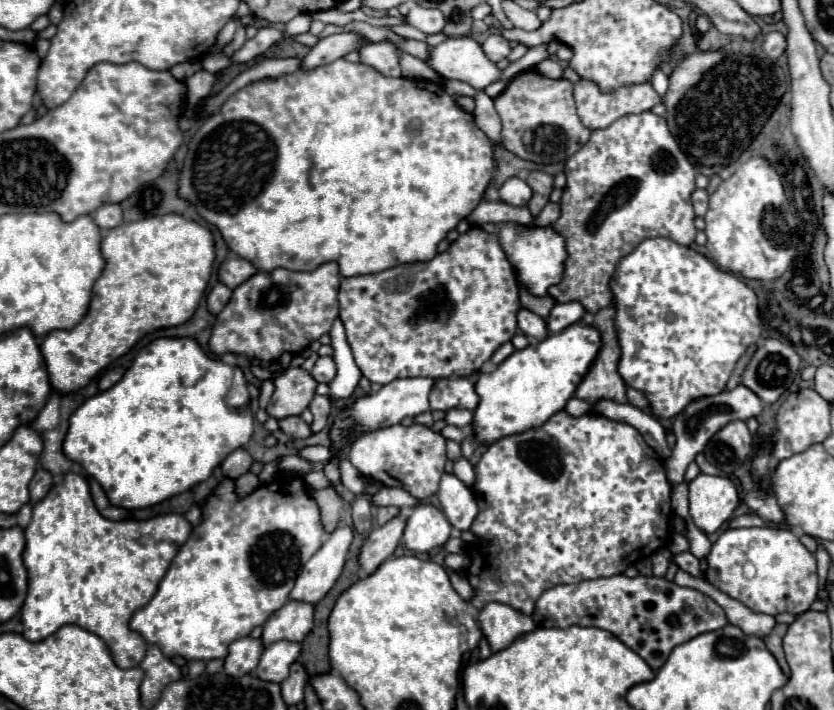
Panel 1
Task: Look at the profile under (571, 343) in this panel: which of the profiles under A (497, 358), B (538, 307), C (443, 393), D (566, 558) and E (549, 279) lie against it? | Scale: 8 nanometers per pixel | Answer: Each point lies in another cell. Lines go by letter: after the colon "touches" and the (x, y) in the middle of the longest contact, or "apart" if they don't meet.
A: touches (506, 357)
B: apart
C: touches (476, 393)
D: touches (526, 429)
E: apart

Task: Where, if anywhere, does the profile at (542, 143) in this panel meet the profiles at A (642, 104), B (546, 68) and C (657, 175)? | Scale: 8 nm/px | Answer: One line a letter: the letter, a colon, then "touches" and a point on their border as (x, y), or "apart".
A: touches (576, 110)
B: touches (546, 75)
C: touches (580, 147)

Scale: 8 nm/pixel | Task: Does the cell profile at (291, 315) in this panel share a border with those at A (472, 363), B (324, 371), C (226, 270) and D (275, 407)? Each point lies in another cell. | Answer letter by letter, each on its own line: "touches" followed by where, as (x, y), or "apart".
A: touches (337, 297)
B: apart
C: touches (245, 280)
D: touches (284, 352)

